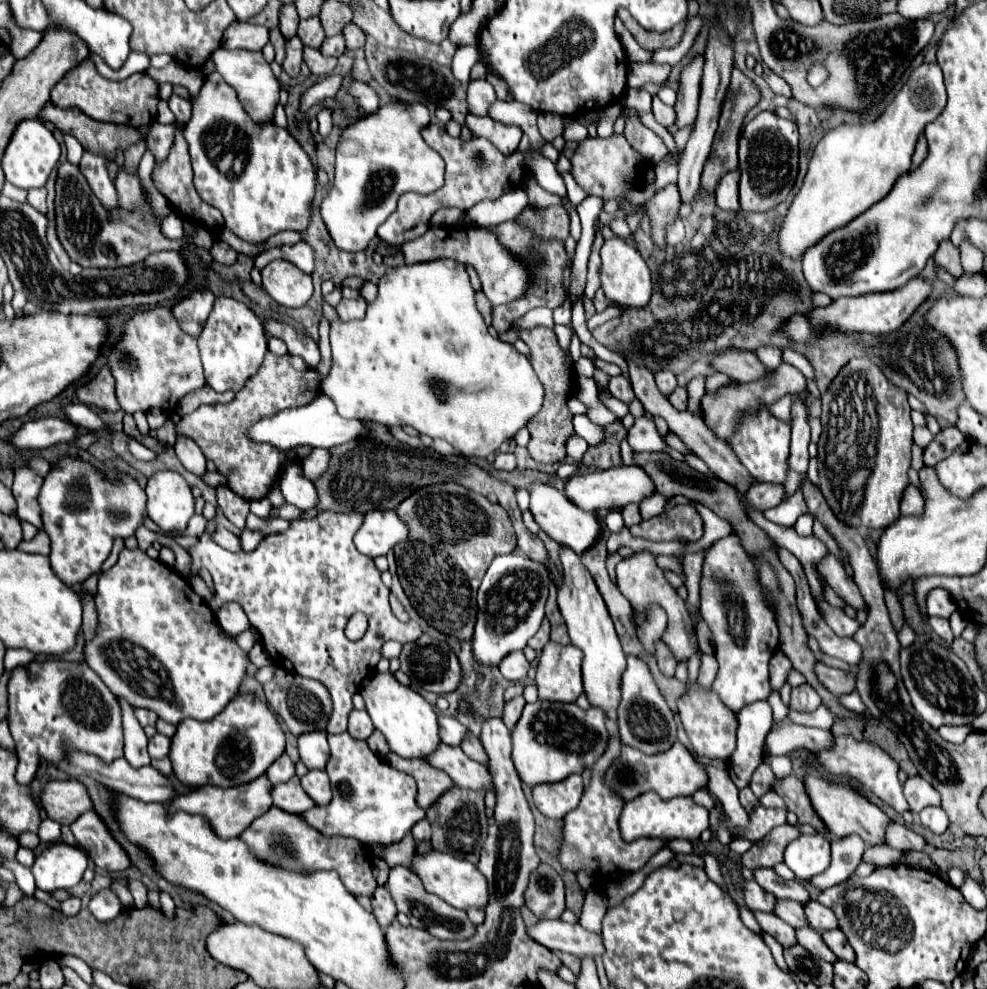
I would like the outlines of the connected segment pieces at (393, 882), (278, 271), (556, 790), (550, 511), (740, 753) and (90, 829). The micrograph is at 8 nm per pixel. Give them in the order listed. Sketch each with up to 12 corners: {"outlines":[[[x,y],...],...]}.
{"outlines":[[[407,866],[385,888],[411,926],[441,940],[469,938],[463,910],[429,894]],[[287,260],[263,270],[263,288],[279,304],[301,308],[311,276]],[[579,774],[537,784],[533,802],[547,818],[563,818],[583,794]],[[531,484],[531,514],[577,554],[597,540],[599,520],[551,484]],[[767,700],[739,712],[729,776],[745,788],[763,760],[773,722]],[[89,810],[71,824],[79,846],[107,870],[131,860],[103,818]]]}

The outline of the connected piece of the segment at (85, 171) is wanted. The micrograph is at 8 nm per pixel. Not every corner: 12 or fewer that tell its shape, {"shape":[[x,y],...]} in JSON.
{"shape":[[83,152],[79,168],[107,212],[119,210],[107,160]]}

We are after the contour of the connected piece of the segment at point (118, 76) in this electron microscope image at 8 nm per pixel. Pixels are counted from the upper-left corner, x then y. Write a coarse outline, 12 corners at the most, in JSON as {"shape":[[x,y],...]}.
{"shape":[[132,51],[119,70],[90,53],[98,72],[111,80],[124,80],[150,67],[147,54]]}

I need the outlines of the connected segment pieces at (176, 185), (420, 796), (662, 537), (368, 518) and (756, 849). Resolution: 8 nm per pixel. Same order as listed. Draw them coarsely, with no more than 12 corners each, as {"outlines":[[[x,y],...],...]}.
{"outlines":[[[183,138],[153,172],[155,186],[189,220],[221,228],[223,216],[193,186]],[[421,760],[387,762],[417,782],[417,804],[428,809],[449,788],[451,776]],[[677,504],[629,528],[651,542],[695,542],[703,536],[697,508]],[[369,510],[355,546],[369,558],[385,556],[407,538],[395,510]],[[791,824],[773,828],[743,854],[745,868],[773,868],[799,836]]]}

